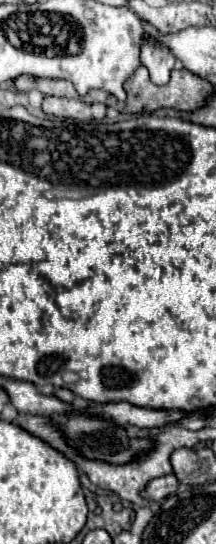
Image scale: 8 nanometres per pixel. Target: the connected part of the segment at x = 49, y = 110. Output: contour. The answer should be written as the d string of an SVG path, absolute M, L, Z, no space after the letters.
M48 96L44 98L42 110L50 116L62 116L62 118L76 118L82 122L88 120L102 120L106 116L104 104L86 104L82 100L68 100L68 98L56 98Z

